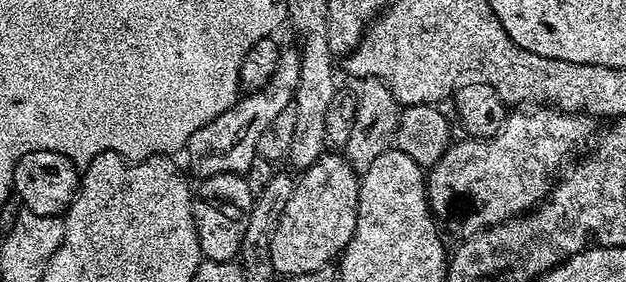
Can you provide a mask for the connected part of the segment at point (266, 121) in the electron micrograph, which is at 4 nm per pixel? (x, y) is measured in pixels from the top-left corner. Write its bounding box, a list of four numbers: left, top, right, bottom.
[185,50,302,176]

